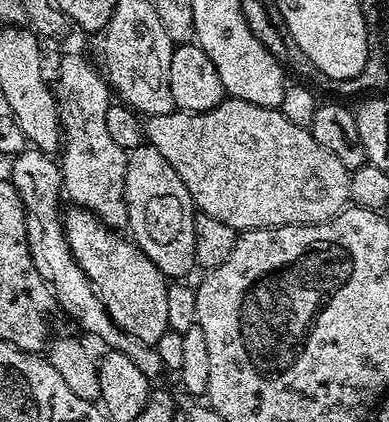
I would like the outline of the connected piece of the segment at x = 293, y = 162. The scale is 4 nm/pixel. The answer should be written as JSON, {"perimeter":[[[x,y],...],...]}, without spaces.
{"perimeter":[[[230,97],[208,111],[180,111],[146,116],[143,125],[146,142],[177,169],[185,181],[189,197],[196,208],[217,221],[225,221],[236,233],[256,231],[262,227],[297,227],[300,223],[326,223],[349,203],[349,173],[325,149],[317,145],[310,130],[293,125],[289,117],[273,107],[249,105]]]}

